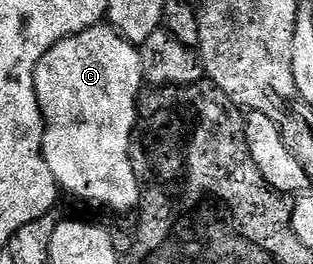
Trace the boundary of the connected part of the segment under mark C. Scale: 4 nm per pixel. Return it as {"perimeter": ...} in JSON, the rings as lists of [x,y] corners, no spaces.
{"perimeter":[[[109,23],[93,25],[80,35],[65,37],[34,72],[34,86],[40,103],[44,132],[42,154],[63,190],[74,197],[107,205],[110,209],[138,209],[138,184],[130,162],[130,142],[138,121],[138,98],[144,89],[139,46],[128,43]]]}

